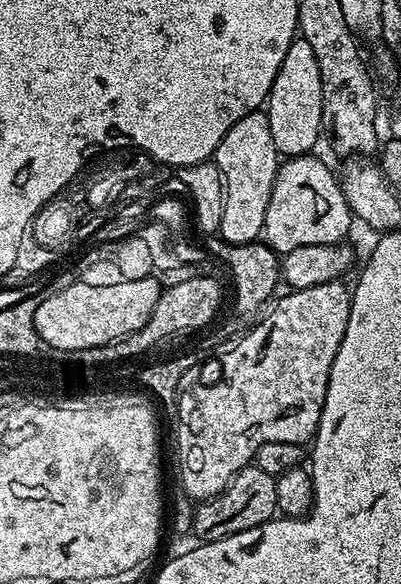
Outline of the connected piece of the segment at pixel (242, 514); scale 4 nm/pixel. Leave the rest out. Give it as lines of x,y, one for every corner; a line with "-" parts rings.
249,463
232,476
232,480
223,486
209,501
195,506
192,515
191,536
197,542
217,541
230,535
238,535
238,531
250,531
250,527
258,527
262,523
273,520
278,510
278,487
276,477
260,470
255,463

